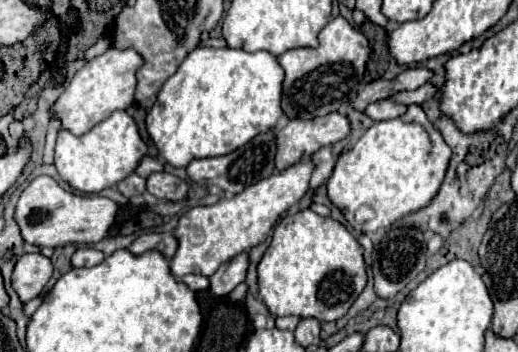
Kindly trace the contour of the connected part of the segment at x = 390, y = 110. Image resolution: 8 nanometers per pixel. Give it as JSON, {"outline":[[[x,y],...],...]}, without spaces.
{"outline":[[[385,99],[385,101],[375,101],[373,105],[369,105],[365,109],[365,113],[373,119],[373,121],[383,121],[383,119],[395,119],[395,117],[401,117],[403,113],[407,111],[405,105],[399,105],[391,99]]]}

